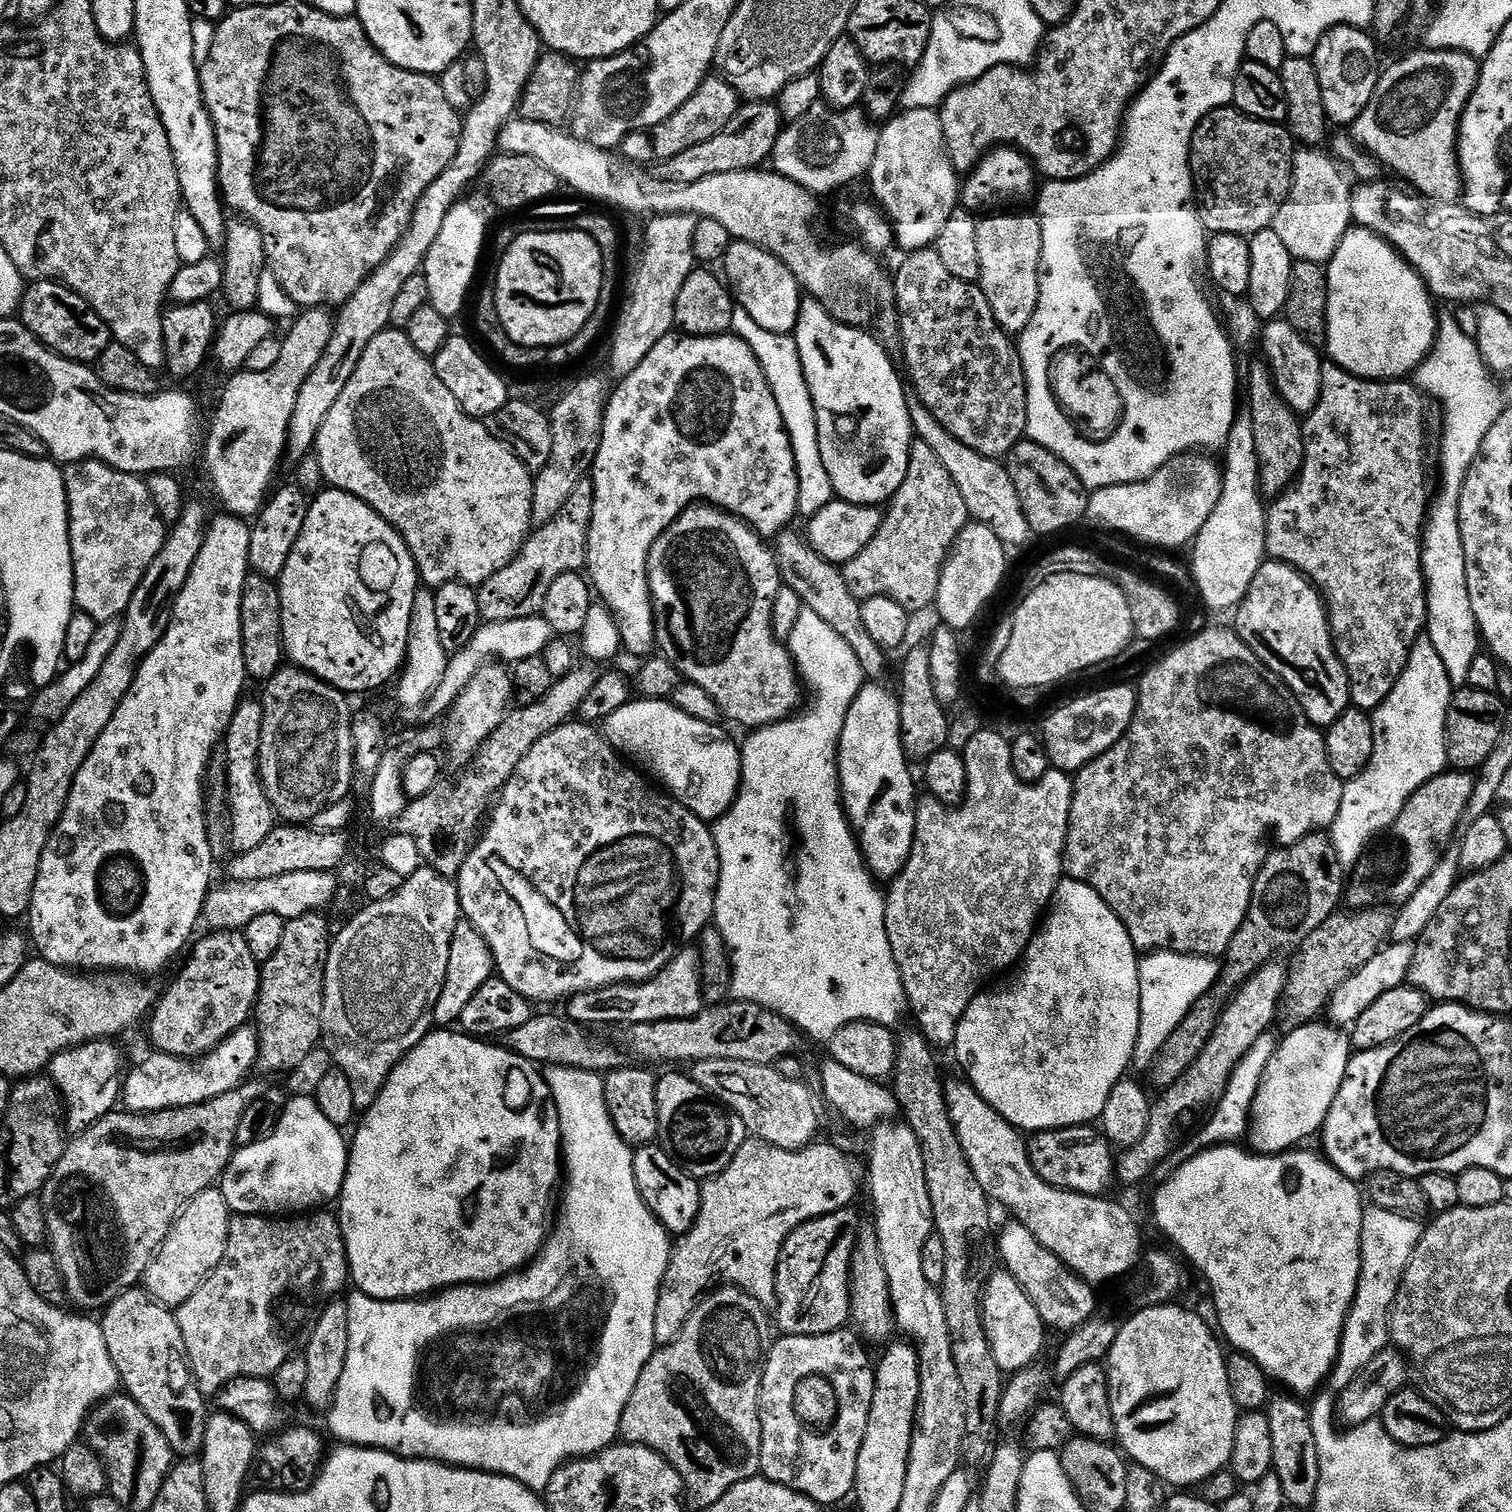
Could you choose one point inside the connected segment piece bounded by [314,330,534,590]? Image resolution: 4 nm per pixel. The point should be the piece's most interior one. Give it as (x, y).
(398, 440)

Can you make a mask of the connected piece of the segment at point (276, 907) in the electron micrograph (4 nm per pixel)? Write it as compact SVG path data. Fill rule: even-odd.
M335 871L285 874L281 877L267 878L265 881L231 881L217 883L209 891L204 909L200 915L200 924L205 933L244 930L254 918L262 914L280 915L284 921L302 918L317 910L324 910L336 896L338 876Z

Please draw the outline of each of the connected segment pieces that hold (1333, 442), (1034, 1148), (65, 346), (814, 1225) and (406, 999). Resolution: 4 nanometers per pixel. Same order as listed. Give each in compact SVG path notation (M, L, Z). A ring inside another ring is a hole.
M1324 362L1320 365L1320 400L1316 403L1314 410L1307 413L1303 421L1304 433L1304 464L1301 467L1300 475L1287 491L1281 493L1279 497L1271 501L1267 509L1267 520L1265 522L1265 550L1267 555L1274 560L1280 560L1283 564L1296 568L1303 576L1308 577L1316 585L1316 591L1324 598L1325 605L1328 609L1328 624L1332 628L1332 642L1336 645L1336 653L1344 668L1348 672L1348 683L1352 690L1351 703L1359 708L1361 712L1372 714L1380 704L1386 702L1387 696L1394 690L1395 683L1398 682L1404 667L1407 666L1407 660L1411 656L1412 648L1417 640L1421 639L1428 622L1427 598L1425 596L1424 574L1421 568L1421 535L1425 527L1425 520L1422 519L1422 502L1430 502L1430 498L1404 498L1404 494L1382 494L1386 492L1392 484L1392 476L1404 474L1404 464L1406 460L1412 458L1404 456L1406 450L1406 440L1410 440L1412 450L1418 448L1420 434L1418 430L1406 430L1406 420L1398 420L1396 428L1392 432L1380 432L1376 436L1376 442L1362 446L1360 448L1360 396L1374 396L1374 392L1392 392L1388 388L1394 386L1394 380L1363 380L1361 376L1350 374L1342 370L1337 364ZM1372 560L1400 560L1400 608L1392 605L1392 584L1384 580L1379 584L1376 581L1376 564Z
M1095 1127L1057 1128L1055 1132L1037 1132L1026 1145L1028 1159L1032 1162L1032 1170L1041 1181L1051 1188L1066 1192L1077 1192L1087 1196L1104 1196L1112 1188L1112 1180L1117 1179L1113 1145L1107 1136Z
M42 280L35 285L36 292L25 291L18 313L19 319L43 344L59 356L91 365L113 344L112 331L106 321L71 288L54 280Z
M852 1208L840 1209L817 1219L807 1220L802 1226L796 1228L783 1244L780 1262L776 1268L775 1290L777 1306L776 1320L778 1332L783 1336L796 1336L799 1322L792 1322L796 1314L800 1314L800 1304L811 1286L819 1278L821 1270L837 1240L845 1233L853 1231L858 1222L858 1216Z
M421 866L414 874L405 879L402 887L390 898L371 901L364 907L339 933L336 932L327 962L325 964L325 984L323 988L323 1008L322 1008L322 1044L332 1055L333 1065L343 1070L346 1078L350 1081L353 1089L354 1106L357 1113L367 1113L372 1108L378 1098L378 1094L384 1089L385 1082L396 1064L407 1054L410 1049L418 1044L428 1034L430 1028L422 1024L424 1020L429 1019L429 1012L432 1010L438 997L441 996L441 990L444 988L445 980L448 977L450 950L452 949L453 936L456 928L462 918L459 892L457 885L449 878L438 875L430 867Z

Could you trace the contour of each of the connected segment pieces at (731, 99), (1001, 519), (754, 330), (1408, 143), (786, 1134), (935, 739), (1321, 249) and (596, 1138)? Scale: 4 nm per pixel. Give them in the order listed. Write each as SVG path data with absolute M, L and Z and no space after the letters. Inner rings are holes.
M716 74L709 75L708 79L703 80L698 86L698 90L694 90L689 100L681 108L674 110L674 114L670 114L670 118L661 120L659 124L653 124L645 131L631 132L624 139L622 153L624 152L626 159L633 160L636 164L659 166L684 150L714 138L731 122L741 105L741 97L736 95L727 80Z
M911 405L910 410L913 433L917 439L926 442L934 450L943 466L950 472L951 478L966 502L969 515L977 523L991 528L1005 545L1024 545L1028 538L1031 538L1032 531L1007 467L1000 460L978 454L965 443L958 442L924 405Z
M737 307L732 313L731 331L746 341L750 350L758 358L764 371L766 382L778 402L778 410L782 410L784 425L792 442L796 458L796 469L800 475L800 512L811 518L818 510L822 510L834 499L832 483L826 474L826 466L822 462L822 454L818 446L818 426L816 425L816 407L804 377L804 370L798 346L791 335L774 334L770 330L762 330L746 310Z
M1436 49L1436 58L1431 56L1427 50L1412 50L1406 54L1406 64L1400 59L1392 62L1388 69L1386 67L1379 73L1379 80L1373 96L1382 96L1384 92L1390 90L1390 86L1400 80L1404 74L1408 74L1408 64L1412 60L1460 60L1460 70L1454 70L1454 92L1450 94L1446 106L1438 114L1438 118L1428 126L1424 132L1408 136L1408 138L1398 138L1392 136L1392 132L1382 130L1376 126L1374 120L1374 110L1376 104L1380 102L1378 98L1370 98L1369 104L1356 121L1350 125L1352 136L1365 148L1367 155L1371 159L1379 162L1385 169L1397 172L1408 184L1413 184L1415 191L1421 196L1427 196L1430 200L1446 202L1447 204L1457 203L1462 196L1462 177L1460 175L1460 162L1456 150L1456 142L1460 135L1460 119L1464 113L1464 107L1472 97L1472 92L1476 89L1476 83L1480 77L1481 61L1469 53L1448 51L1446 49Z
M702 1060L691 1065L690 1075L692 1079L697 1080L708 1092L711 1092L713 1096L722 1097L725 1104L735 1115L739 1116L740 1123L745 1129L749 1128L751 1135L758 1140L764 1140L768 1144L773 1144L776 1148L782 1150L790 1150L791 1152L798 1152L802 1148L809 1147L817 1139L816 1136L820 1132L820 1104L822 1106L822 1100L817 1093L811 1091L806 1085L803 1079L797 1078L797 1080L787 1080L782 1073L779 1072L779 1067L769 1066L766 1064L751 1064L750 1062L738 1062L737 1060Z
M927 647L907 649L908 657L904 660L904 674L902 680L904 682L904 696L899 697L900 702L900 737L904 743L905 753L913 761L927 762L931 756L938 754L943 748L949 747L948 729L950 723L949 713L946 714L945 705L938 702L938 698L934 694L934 678L930 676L930 658L931 651Z
M1300 150L1295 153L1292 170L1292 193L1274 218L1272 227L1282 238L1286 250L1296 260L1327 265L1338 250L1342 238L1353 227L1350 184L1328 156L1320 150Z
M547 1065L542 1072L544 1080L552 1092L552 1100L555 1102L559 1116L559 1130L562 1162L566 1176L592 1176L594 1180L593 1196L596 1198L596 1226L594 1226L594 1244L592 1244L592 1258L600 1270L598 1280L601 1283L612 1286L610 1297L615 1300L616 1306L612 1310L612 1322L606 1330L604 1344L602 1344L602 1356L594 1370L586 1370L579 1384L575 1387L576 1392L558 1410L532 1422L520 1424L504 1418L496 1418L481 1422L469 1420L467 1428L472 1432L456 1432L456 1428L444 1428L444 1452L436 1452L436 1461L449 1464L452 1467L468 1468L476 1471L490 1472L500 1476L514 1477L522 1482L527 1488L537 1494L545 1493L554 1474L564 1464L575 1459L587 1458L601 1452L602 1449L611 1447L619 1437L621 1416L624 1413L626 1403L638 1384L642 1370L646 1363L657 1350L656 1335L654 1334L654 1322L648 1312L636 1312L640 1308L640 1298L646 1295L648 1287L652 1285L652 1274L644 1268L644 1255L654 1238L650 1236L646 1216L653 1216L649 1210L641 1190L638 1188L637 1176L634 1174L633 1162L635 1151L633 1147L623 1139L617 1126L612 1120L608 1103L605 1100L605 1079L599 1074L576 1068L557 1065ZM644 1320L648 1324L648 1332L640 1332L638 1336L638 1324ZM456 1436L464 1440L464 1452L456 1452ZM472 1448L480 1448L484 1452L484 1460L472 1460Z

